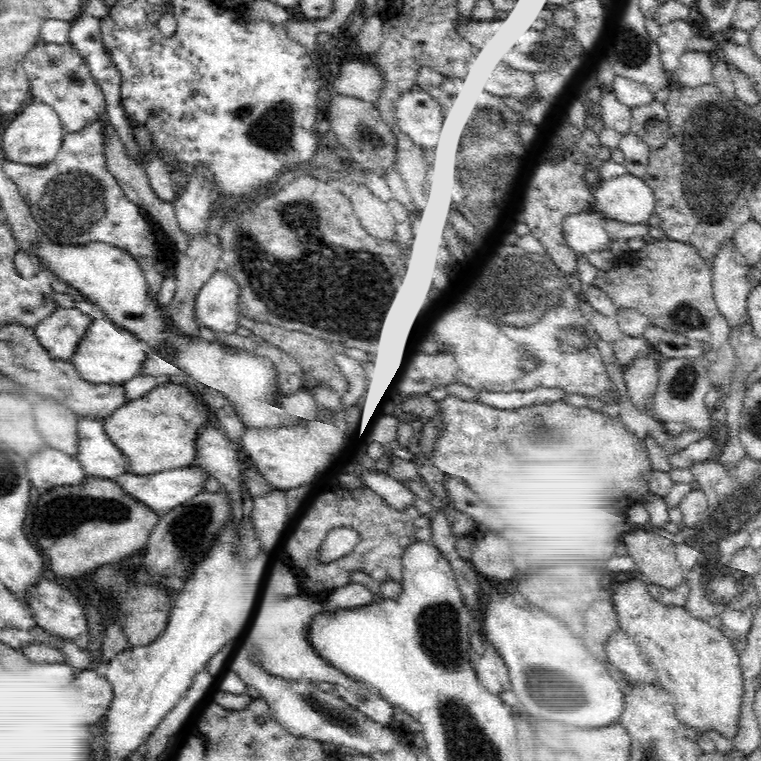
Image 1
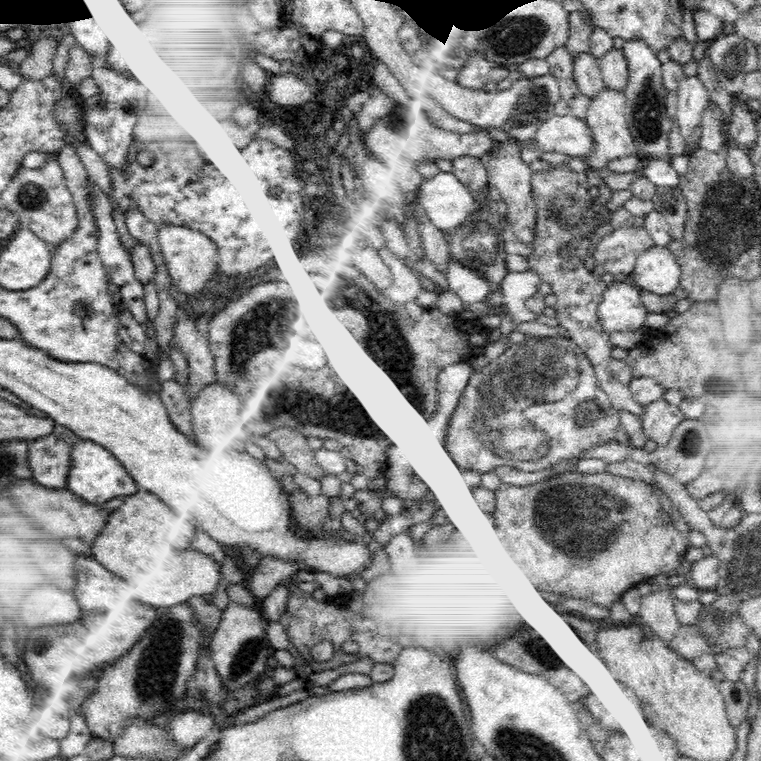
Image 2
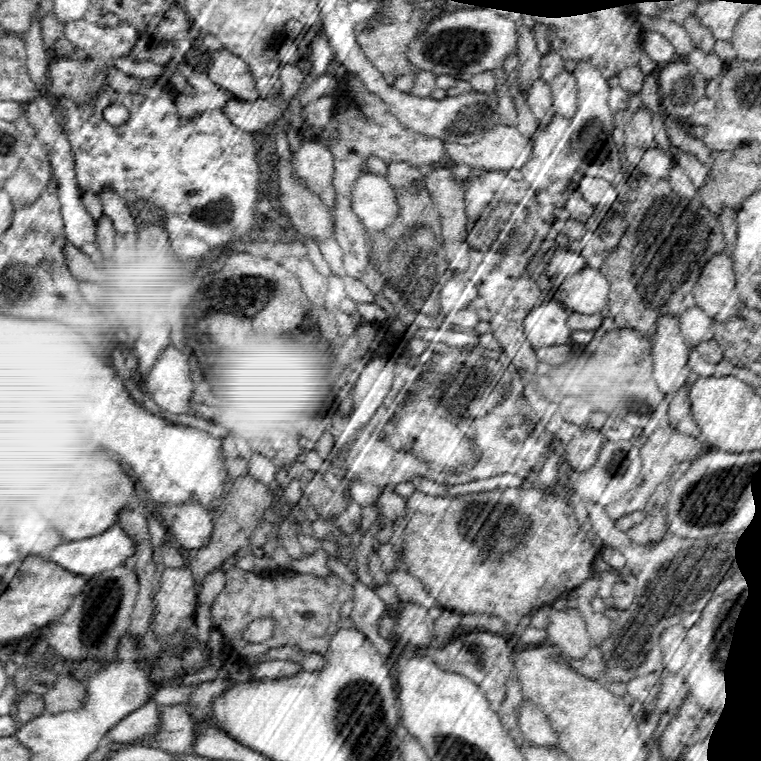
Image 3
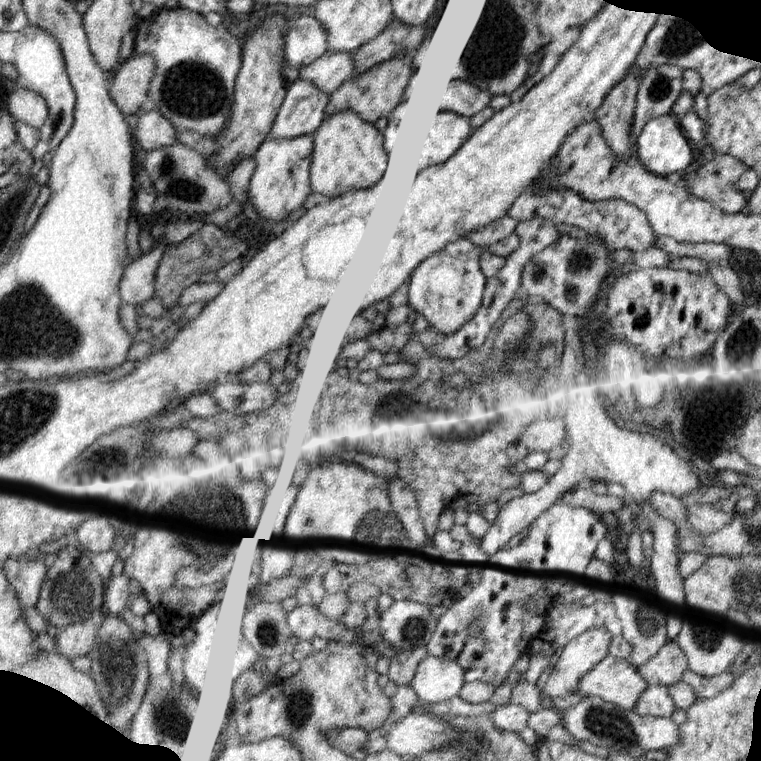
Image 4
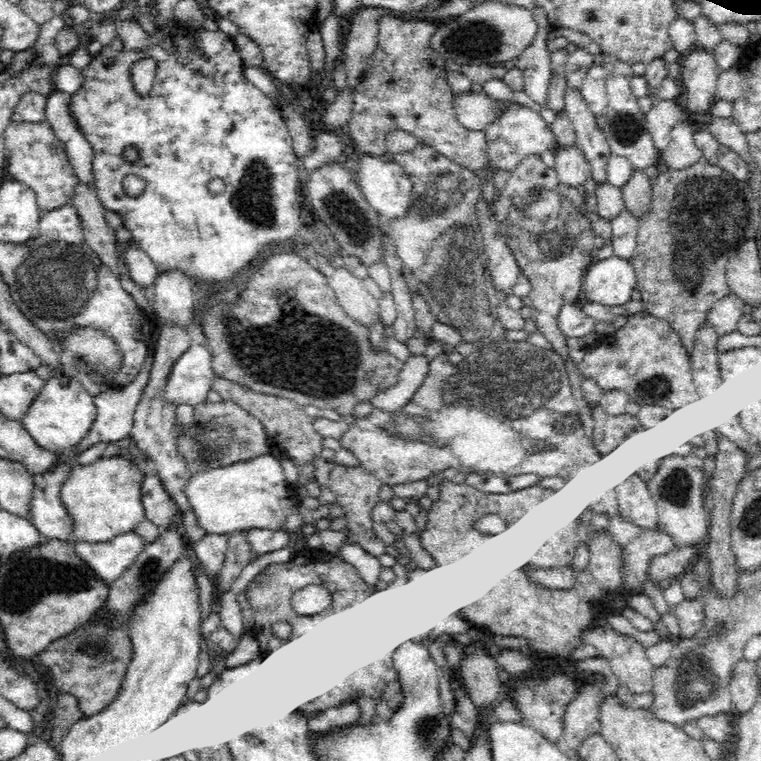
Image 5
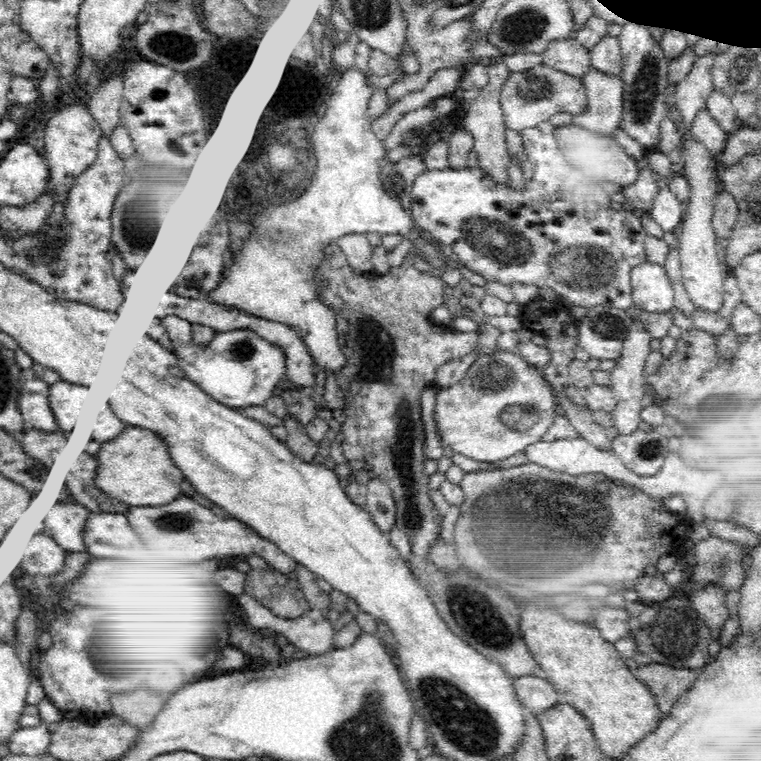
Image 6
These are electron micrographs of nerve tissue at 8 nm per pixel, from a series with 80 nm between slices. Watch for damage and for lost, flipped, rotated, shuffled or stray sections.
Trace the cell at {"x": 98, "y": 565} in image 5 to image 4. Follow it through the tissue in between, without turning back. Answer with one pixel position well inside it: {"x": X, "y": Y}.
{"x": 280, "y": 185}

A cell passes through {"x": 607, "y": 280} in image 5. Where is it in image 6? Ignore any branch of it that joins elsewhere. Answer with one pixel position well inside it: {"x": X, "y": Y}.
{"x": 651, "y": 292}

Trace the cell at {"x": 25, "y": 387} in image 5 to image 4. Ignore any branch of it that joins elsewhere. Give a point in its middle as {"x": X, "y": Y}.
{"x": 458, "y": 96}

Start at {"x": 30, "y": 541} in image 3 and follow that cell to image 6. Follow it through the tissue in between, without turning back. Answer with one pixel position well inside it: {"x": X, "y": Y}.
{"x": 104, "y": 536}

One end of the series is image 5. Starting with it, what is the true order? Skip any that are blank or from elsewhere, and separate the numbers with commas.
5, 1, 3, 2, 4, 6

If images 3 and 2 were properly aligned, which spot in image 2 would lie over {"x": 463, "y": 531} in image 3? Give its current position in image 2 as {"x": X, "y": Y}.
{"x": 545, "y": 522}

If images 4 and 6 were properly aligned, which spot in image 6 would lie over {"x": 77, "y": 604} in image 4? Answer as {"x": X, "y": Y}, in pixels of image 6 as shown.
{"x": 679, "y": 629}

